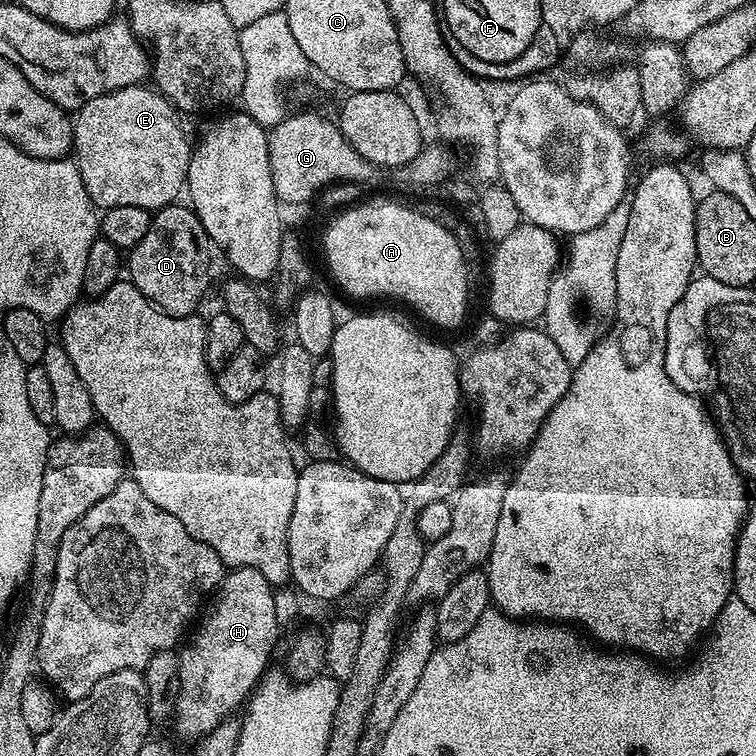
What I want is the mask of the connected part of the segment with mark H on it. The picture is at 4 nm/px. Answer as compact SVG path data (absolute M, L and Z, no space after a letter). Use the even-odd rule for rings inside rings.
M238 568L229 571L218 589L220 601L216 609L204 620L204 625L191 633L192 641L179 649L180 657L180 695L174 709L176 732L184 740L199 742L210 735L219 724L239 713L246 701L256 692L258 685L269 671L268 659L276 648L276 639L282 632L282 626L274 614L274 586L258 574L258 570Z

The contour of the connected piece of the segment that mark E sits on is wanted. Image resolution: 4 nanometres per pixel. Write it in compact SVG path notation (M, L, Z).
M126 86L75 109L74 159L86 182L86 194L103 210L114 206L165 208L181 199L188 183L193 145L180 125L181 113L152 86Z

